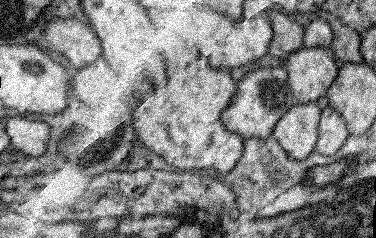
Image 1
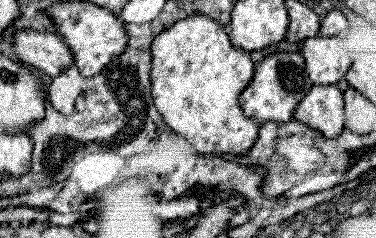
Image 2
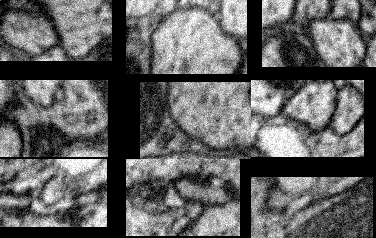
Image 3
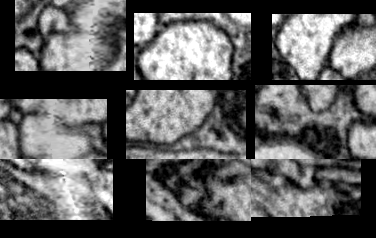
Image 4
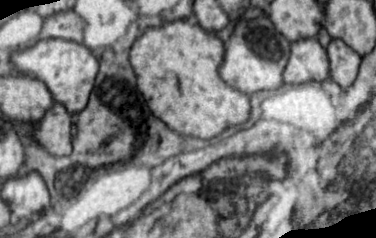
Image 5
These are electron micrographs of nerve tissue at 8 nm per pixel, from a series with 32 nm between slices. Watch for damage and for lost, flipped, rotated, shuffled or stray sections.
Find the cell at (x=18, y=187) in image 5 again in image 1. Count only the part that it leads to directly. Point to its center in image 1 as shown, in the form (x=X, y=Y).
(x=30, y=137)

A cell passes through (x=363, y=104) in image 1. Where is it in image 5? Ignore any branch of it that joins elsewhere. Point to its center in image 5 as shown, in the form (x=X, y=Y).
(x=350, y=18)

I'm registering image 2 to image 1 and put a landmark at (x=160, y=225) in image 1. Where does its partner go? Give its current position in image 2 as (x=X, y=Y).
(x=179, y=213)

